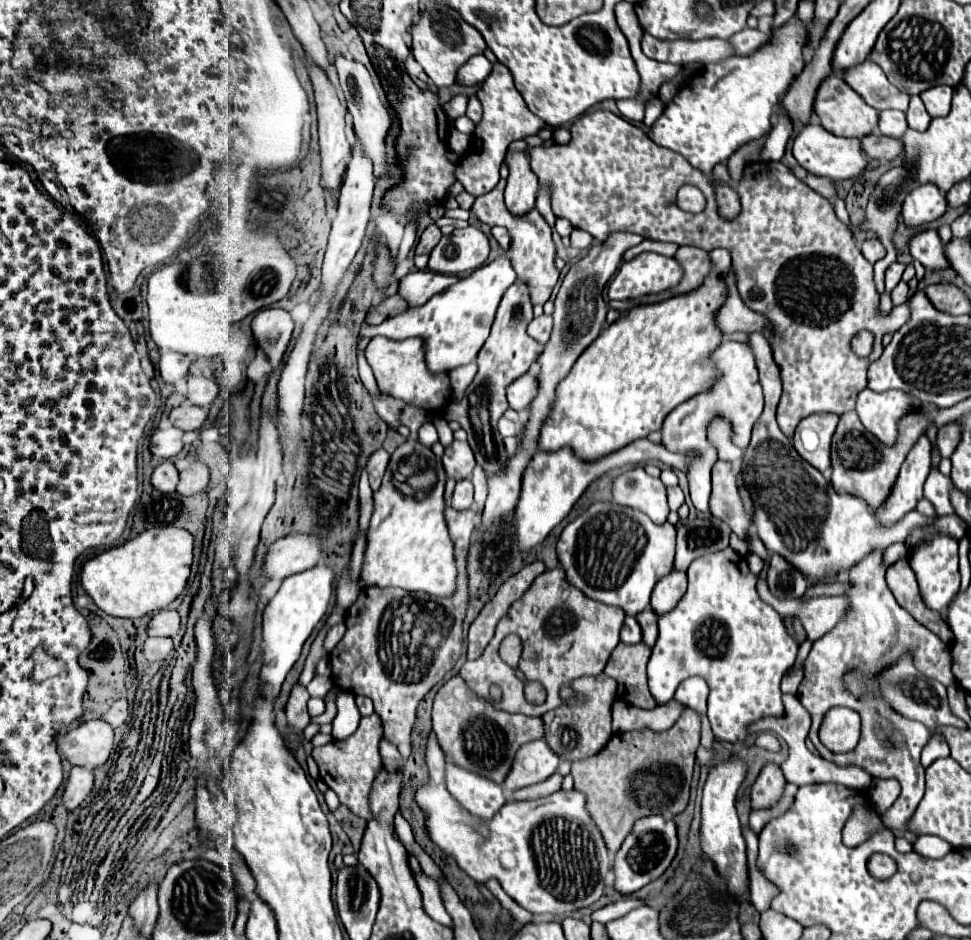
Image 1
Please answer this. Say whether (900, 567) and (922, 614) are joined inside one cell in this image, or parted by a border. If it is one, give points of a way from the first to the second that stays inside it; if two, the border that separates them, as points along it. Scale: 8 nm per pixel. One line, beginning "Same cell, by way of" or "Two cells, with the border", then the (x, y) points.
Same cell, by way of (912, 589)

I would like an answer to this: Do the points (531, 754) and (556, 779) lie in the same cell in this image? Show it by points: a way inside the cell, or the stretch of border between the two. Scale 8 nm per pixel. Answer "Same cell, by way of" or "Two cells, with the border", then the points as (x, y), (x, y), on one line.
Two cells, with the border (509, 794), (518, 789), (541, 783), (557, 772)

